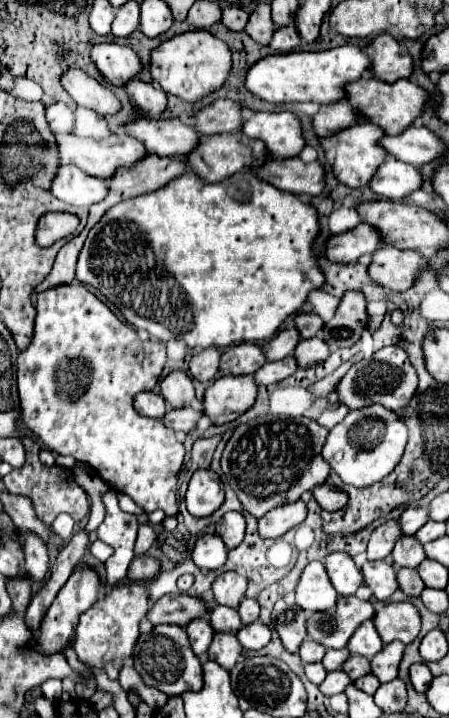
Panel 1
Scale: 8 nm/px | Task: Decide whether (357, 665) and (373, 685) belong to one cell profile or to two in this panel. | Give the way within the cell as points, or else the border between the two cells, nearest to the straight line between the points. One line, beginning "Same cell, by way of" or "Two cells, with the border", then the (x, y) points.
Two cells, with the border (353, 681), (356, 681), (357, 679), (359, 679), (359, 677), (364, 677), (365, 675), (371, 673)

